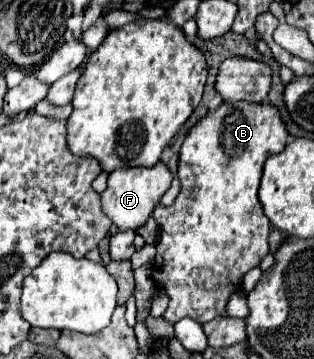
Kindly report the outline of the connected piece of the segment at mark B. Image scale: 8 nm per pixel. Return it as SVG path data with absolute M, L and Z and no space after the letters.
M248 101L218 105L216 111L206 113L188 131L180 147L178 161L178 179L182 189L170 207L156 207L152 213L160 227L152 279L170 295L170 303L164 313L170 323L180 321L182 317L196 319L198 323L208 323L218 315L226 315L226 301L230 293L238 289L244 273L252 267L258 267L262 257L268 255L270 219L264 215L258 201L258 185L264 161L268 155L280 153L286 145L286 139L288 131L280 109L274 105Z

